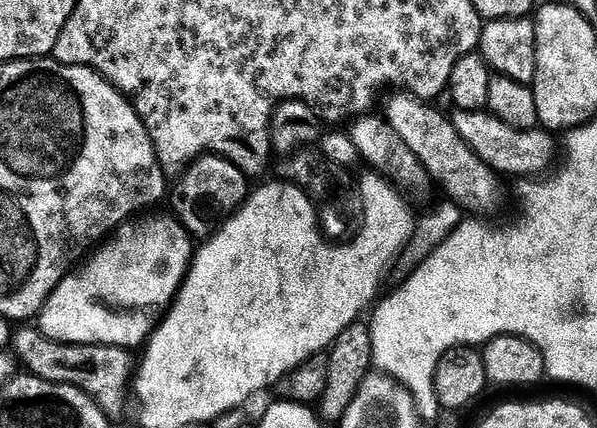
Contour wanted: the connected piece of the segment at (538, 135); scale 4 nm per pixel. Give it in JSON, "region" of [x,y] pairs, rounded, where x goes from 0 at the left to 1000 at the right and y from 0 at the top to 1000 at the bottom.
{"region":[[[814,255],[764,257],[760,266],[754,271],[754,283],[765,301],[765,311],[838,411],[896,409],[889,414],[903,414],[908,411],[903,407],[930,371],[931,318],[915,301],[871,301],[859,292],[846,292],[846,283],[839,283]]]}

